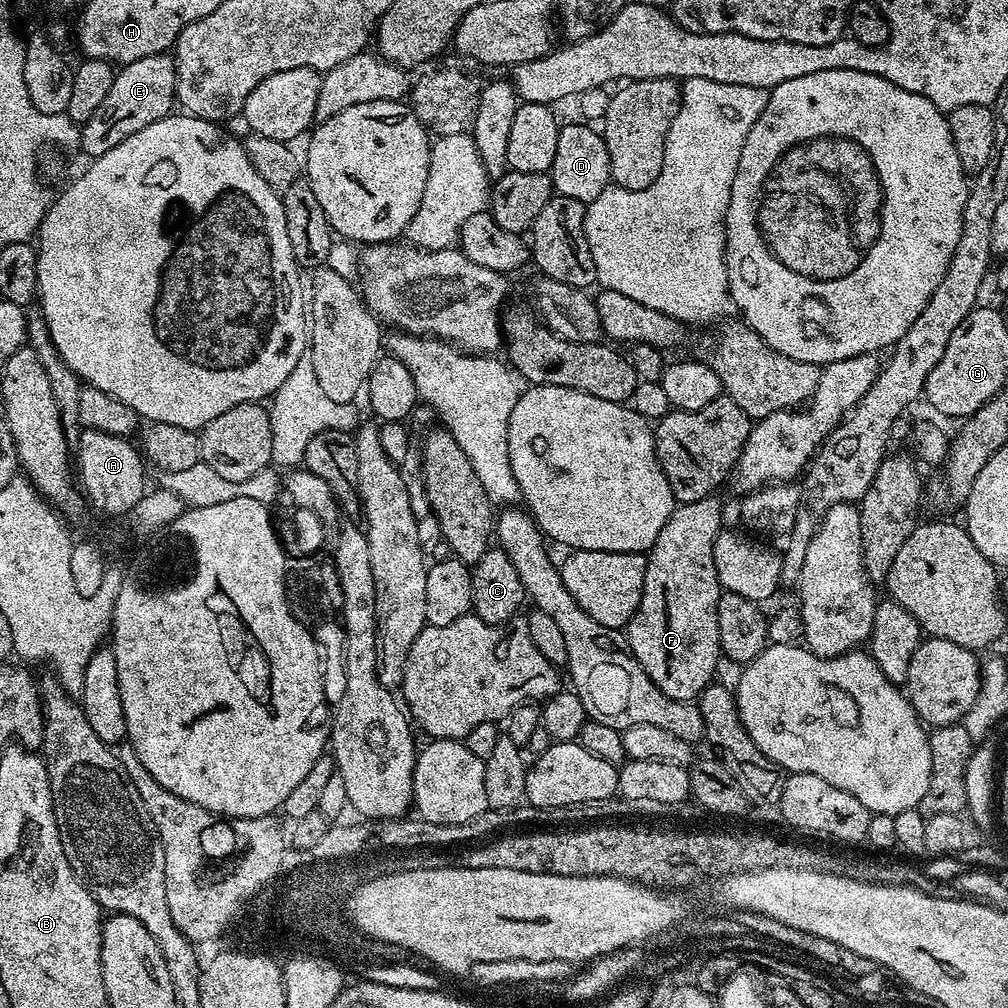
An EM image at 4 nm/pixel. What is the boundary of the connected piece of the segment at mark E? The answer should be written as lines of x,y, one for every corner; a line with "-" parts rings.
161,54
150,58
138,58
138,62
123,65
113,75
110,91
102,106
80,129
80,147
83,155
95,158
114,150
118,142
138,134
150,122
158,122
169,115
176,104
176,62
171,55

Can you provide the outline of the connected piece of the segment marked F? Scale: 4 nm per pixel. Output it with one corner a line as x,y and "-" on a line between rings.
715,495
705,500
677,504
672,509
666,526
658,530
658,538
646,555
646,582
642,586
640,605
628,623
626,635
628,645
638,658
642,670
650,674
654,686
666,694
666,698
692,702
713,683
716,663
722,660
720,631
718,630
718,601
722,591
718,582
718,570
714,568
714,542
722,530
720,504

